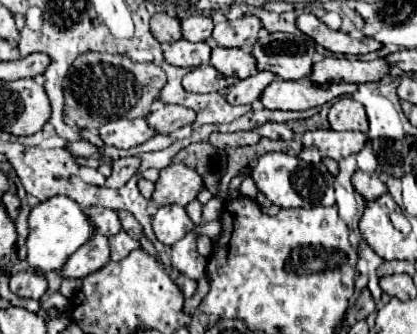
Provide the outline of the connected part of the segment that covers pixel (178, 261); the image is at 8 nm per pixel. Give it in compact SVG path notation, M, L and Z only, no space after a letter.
M219 219L211 221L211 223L201 223L193 231L189 231L181 241L177 241L171 247L171 265L179 273L183 273L183 275L187 275L187 277L191 277L195 281L207 277L207 259L203 255L199 255L199 251L197 251L197 239L201 235L217 239L219 231L221 231Z

